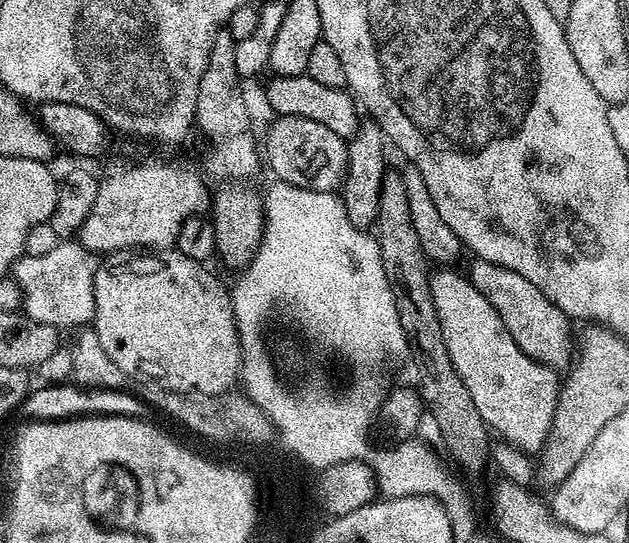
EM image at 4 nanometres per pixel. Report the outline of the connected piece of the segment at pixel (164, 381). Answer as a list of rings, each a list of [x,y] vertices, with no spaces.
[[[173,248],[171,250],[157,250],[155,252],[128,252],[123,255],[124,270],[112,270],[104,264],[97,265],[94,276],[94,308],[96,316],[94,319],[94,329],[98,340],[102,343],[102,349],[106,351],[106,356],[122,368],[124,374],[133,374],[146,382],[157,382],[162,388],[176,390],[180,394],[226,394],[233,389],[232,385],[237,385],[240,377],[240,363],[242,361],[242,351],[240,348],[240,334],[236,331],[236,321],[232,315],[232,295],[229,287],[223,286],[214,275],[208,271],[209,267],[203,262],[190,260],[190,256],[182,256],[180,251]]]

